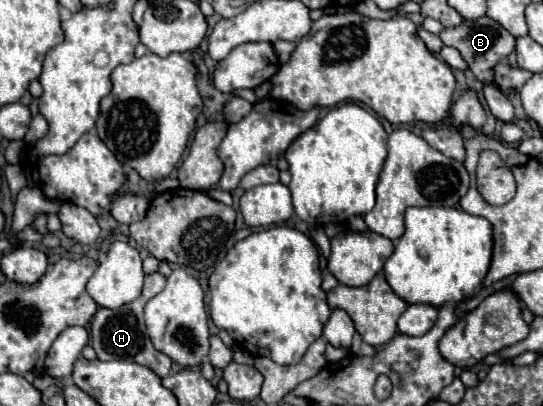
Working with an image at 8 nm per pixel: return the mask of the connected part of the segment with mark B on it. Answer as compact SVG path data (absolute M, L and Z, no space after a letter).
M480 17L480 19L474 19L474 21L464 21L458 27L442 29L440 39L442 39L444 45L450 45L450 47L460 51L460 55L468 63L468 69L472 71L472 75L484 85L496 83L494 81L494 67L500 61L504 61L514 51L514 45L516 45L516 39L500 23L496 23L490 17Z

